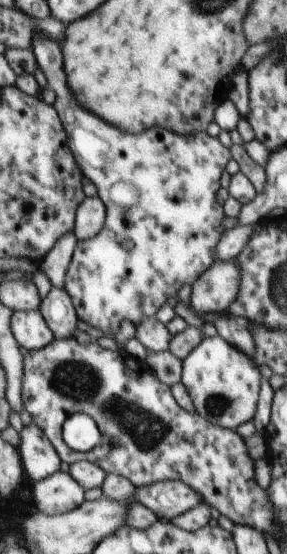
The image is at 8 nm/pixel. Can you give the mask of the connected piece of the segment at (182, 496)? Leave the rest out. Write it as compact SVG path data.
M157 481L152 485L136 487L134 498L156 514L156 518L171 520L197 506L200 495L181 481Z

